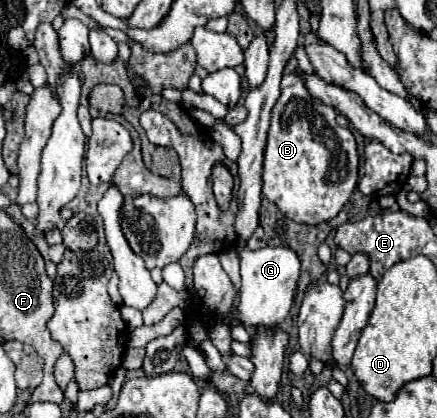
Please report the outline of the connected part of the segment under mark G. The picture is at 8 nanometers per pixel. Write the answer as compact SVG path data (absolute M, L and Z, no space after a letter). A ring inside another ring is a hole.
M267 246L259 250L241 248L241 304L231 320L235 324L251 324L251 326L279 326L279 322L289 314L293 304L293 296L297 290L301 260L291 246Z

